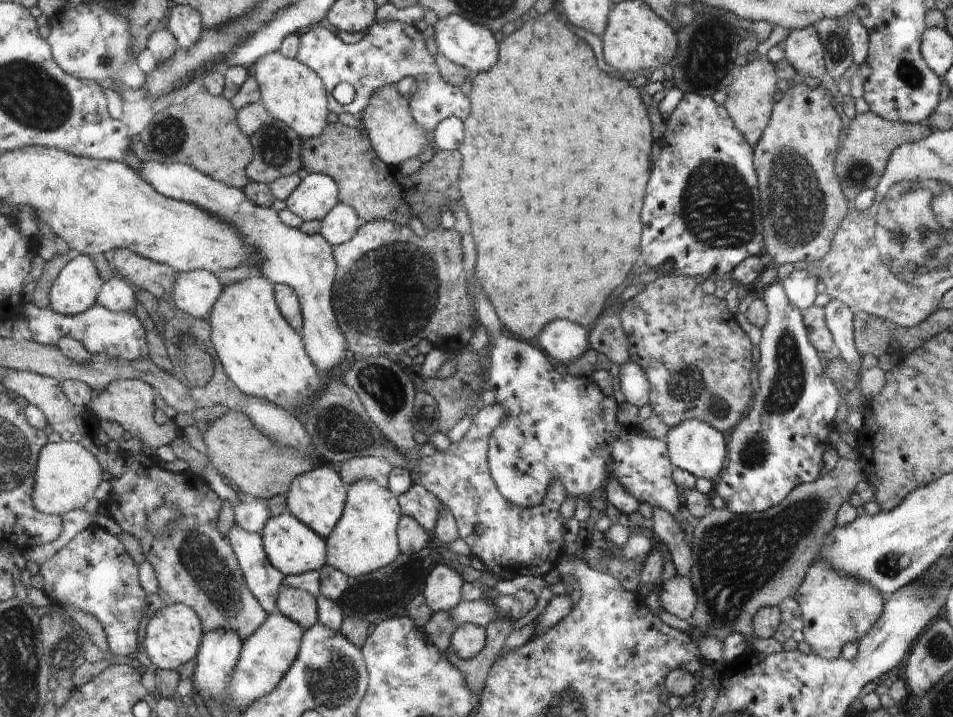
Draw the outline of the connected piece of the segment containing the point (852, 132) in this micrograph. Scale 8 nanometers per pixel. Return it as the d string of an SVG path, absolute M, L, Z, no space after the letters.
M872 112L856 114L850 122L848 136L844 140L843 149L839 150L837 172L842 182L843 191L848 198L857 198L858 195L868 188L876 189L879 186L880 178L884 174L888 160L892 152L900 144L920 141L932 134L933 128L928 122L904 123L899 121L888 121Z

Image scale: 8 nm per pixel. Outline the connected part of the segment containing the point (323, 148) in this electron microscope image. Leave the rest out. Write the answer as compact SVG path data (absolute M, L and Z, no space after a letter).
M340 121L329 123L319 137L306 138L303 144L305 173L320 173L335 180L339 186L339 203L350 206L365 222L390 220L390 212L396 206L396 170L386 166L370 146L368 134L360 134L357 128L346 128Z

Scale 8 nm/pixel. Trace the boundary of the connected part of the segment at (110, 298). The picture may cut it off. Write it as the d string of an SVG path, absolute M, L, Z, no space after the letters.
M112 278L112 280L104 284L99 304L114 310L114 312L136 310L140 299L136 298L137 292L134 292L134 288L131 285L124 278Z

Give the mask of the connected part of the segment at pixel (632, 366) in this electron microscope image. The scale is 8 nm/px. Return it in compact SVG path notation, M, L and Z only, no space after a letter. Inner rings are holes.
M632 361L627 362L626 365L620 366L619 378L622 394L629 404L638 408L649 404L651 386L642 367Z

